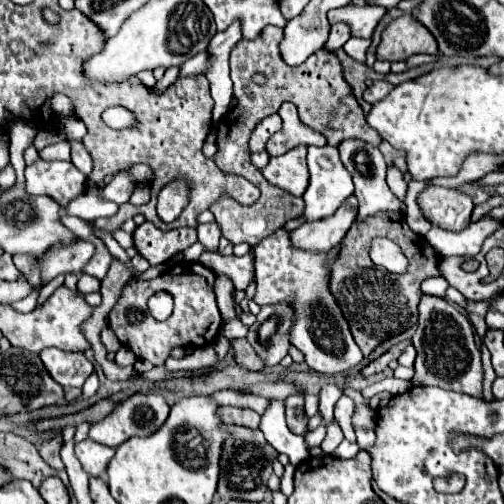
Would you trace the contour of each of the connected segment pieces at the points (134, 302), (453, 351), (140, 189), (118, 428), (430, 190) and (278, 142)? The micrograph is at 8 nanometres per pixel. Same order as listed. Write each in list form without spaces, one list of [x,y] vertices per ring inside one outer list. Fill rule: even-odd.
[[[182,261],[172,265],[168,271],[164,271],[160,277],[150,279],[150,281],[128,281],[118,303],[110,311],[108,325],[120,339],[120,343],[128,349],[134,351],[138,359],[148,359],[154,365],[162,365],[170,357],[170,349],[180,345],[180,347],[206,347],[208,333],[212,327],[212,339],[218,335],[222,327],[222,315],[218,311],[218,305],[214,305],[214,279],[216,273],[202,263],[188,263]],[[158,291],[170,291],[174,297],[174,311],[172,317],[166,321],[156,321],[152,315],[148,315],[148,299],[158,293]]]
[[[422,295],[418,313],[420,313],[418,329],[412,337],[412,345],[418,351],[418,357],[414,363],[416,375],[412,383],[434,385],[434,387],[482,397],[484,371],[480,363],[480,351],[474,345],[474,329],[468,317],[460,313],[454,305],[448,305],[446,299],[440,299],[434,295]]]
[[[144,183],[136,185],[134,193],[130,195],[130,203],[134,203],[134,205],[144,205],[144,203],[148,203],[148,199],[150,199],[150,187],[144,185]]]
[[[136,393],[136,395],[128,397],[128,399],[124,399],[106,419],[94,423],[90,427],[88,437],[94,439],[96,443],[102,443],[102,445],[108,445],[108,447],[116,449],[118,445],[122,445],[130,437],[148,437],[148,435],[156,433],[164,425],[164,421],[168,419],[168,413],[170,413],[170,407],[166,405],[162,395]]]
[[[426,187],[418,197],[418,205],[432,225],[450,231],[464,229],[470,223],[470,213],[474,207],[466,193],[444,187]]]
[[[282,103],[278,115],[282,117],[284,125],[278,133],[274,133],[268,143],[266,143],[266,151],[268,155],[276,157],[276,155],[284,155],[286,151],[294,149],[296,145],[326,145],[326,139],[322,133],[312,131],[310,127],[302,125],[298,119],[298,111],[294,103]]]

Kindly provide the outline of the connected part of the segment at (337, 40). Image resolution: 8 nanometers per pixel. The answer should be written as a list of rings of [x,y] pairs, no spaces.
[[[336,23],[336,25],[332,25],[332,31],[330,31],[330,39],[328,39],[328,43],[326,43],[326,49],[336,51],[336,49],[342,47],[348,39],[350,39],[348,23]]]

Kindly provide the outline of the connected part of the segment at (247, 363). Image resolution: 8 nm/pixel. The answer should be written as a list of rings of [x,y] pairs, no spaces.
[[[234,339],[232,347],[234,347],[234,359],[238,365],[242,365],[250,371],[264,369],[264,363],[260,363],[260,355],[256,355],[256,351],[252,351],[252,345],[248,343],[248,339]]]

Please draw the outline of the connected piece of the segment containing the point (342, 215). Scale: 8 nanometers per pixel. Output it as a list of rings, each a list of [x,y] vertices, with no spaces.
[[[350,195],[350,199],[346,199],[344,205],[340,205],[340,209],[330,219],[304,223],[298,229],[290,231],[290,241],[292,245],[296,245],[296,249],[326,253],[344,239],[356,219],[356,213],[358,201],[354,195]]]

